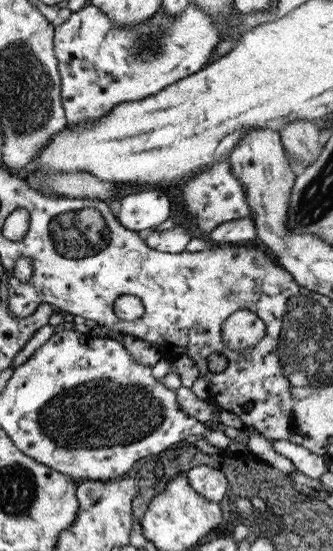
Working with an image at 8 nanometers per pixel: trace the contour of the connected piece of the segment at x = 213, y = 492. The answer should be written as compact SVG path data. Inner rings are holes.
M207 465L194 466L188 477L191 486L213 502L219 503L227 492L228 478L219 469Z

